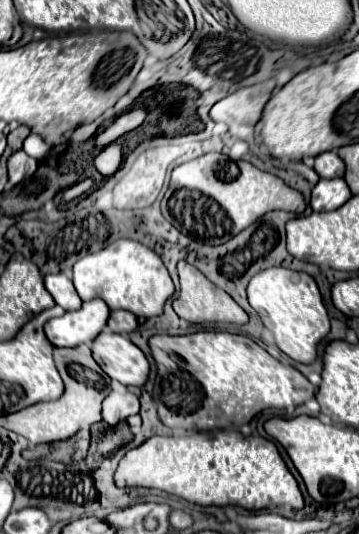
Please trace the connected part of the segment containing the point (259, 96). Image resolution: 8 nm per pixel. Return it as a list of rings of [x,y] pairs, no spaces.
[[[267,80],[249,88],[239,88],[211,108],[211,118],[215,122],[225,122],[231,136],[253,144],[253,128],[259,122],[263,106],[267,98],[271,98],[275,88],[275,80]]]

